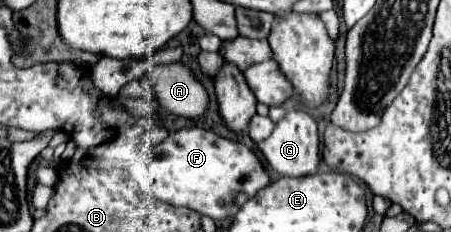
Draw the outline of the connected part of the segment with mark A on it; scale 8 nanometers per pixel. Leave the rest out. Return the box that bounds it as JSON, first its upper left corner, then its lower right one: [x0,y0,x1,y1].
[144,62,210,118]

